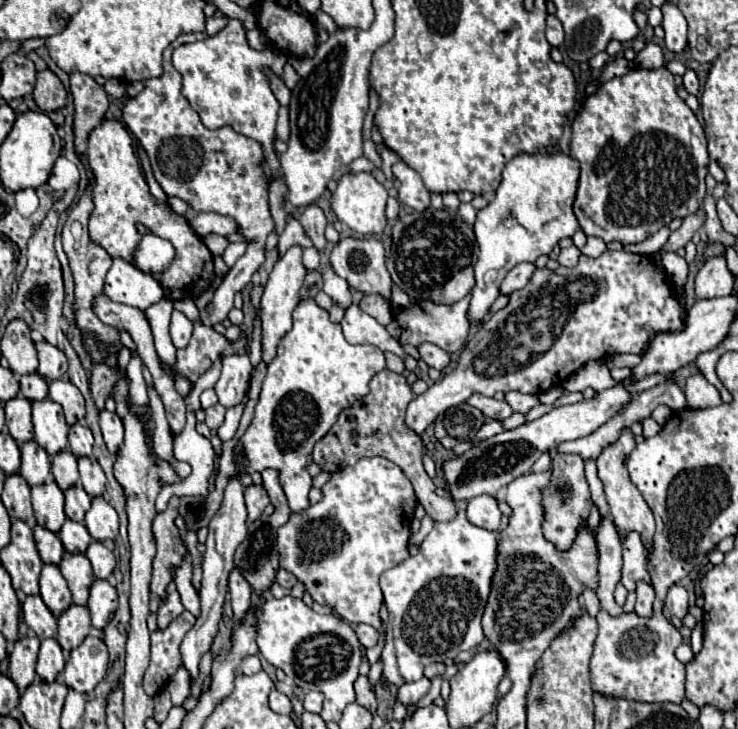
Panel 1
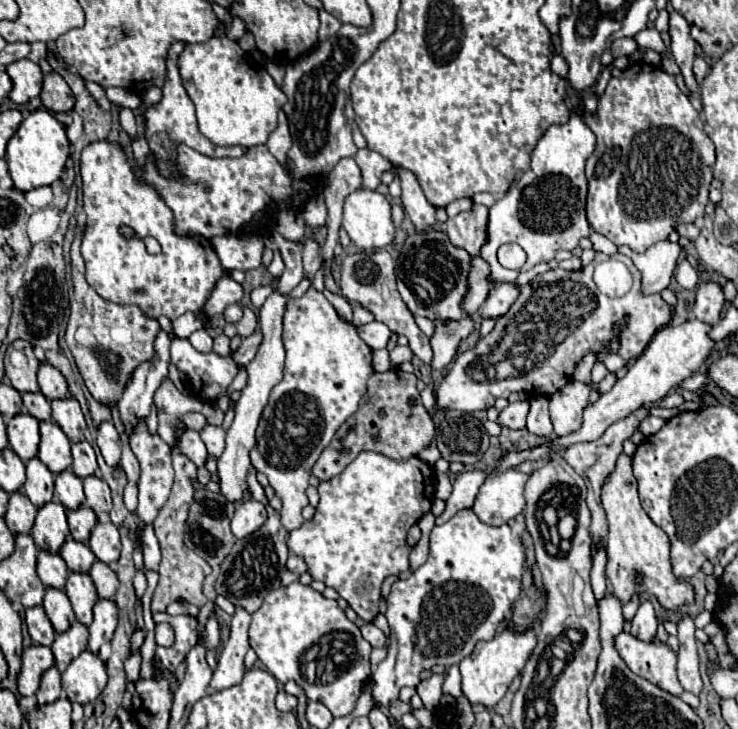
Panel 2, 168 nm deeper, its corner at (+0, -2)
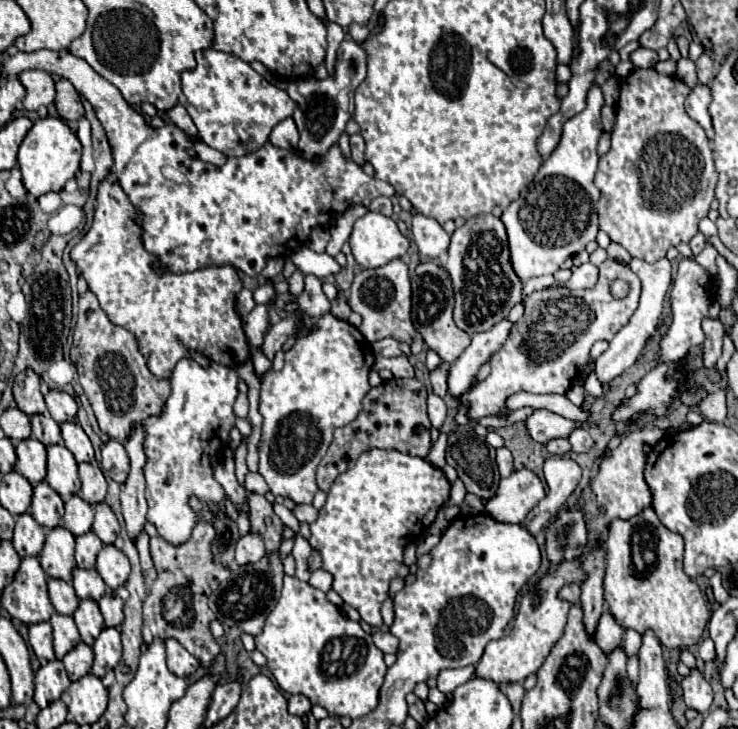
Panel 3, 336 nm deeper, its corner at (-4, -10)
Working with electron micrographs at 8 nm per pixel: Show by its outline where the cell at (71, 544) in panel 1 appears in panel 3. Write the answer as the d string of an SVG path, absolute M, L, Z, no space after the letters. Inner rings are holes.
M74 568L72 586L78 598L94 598L98 600L106 592L106 584L96 568Z

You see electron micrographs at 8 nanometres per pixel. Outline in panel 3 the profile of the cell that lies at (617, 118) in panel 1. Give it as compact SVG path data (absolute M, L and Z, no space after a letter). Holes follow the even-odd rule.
M654 68L634 70L620 84L612 146L598 164L594 184L602 192L598 202L600 230L604 230L612 242L626 248L632 258L640 258L644 262L656 262L666 256L670 246L690 242L698 232L698 222L708 214L710 202L714 200L718 172L712 162L710 140L702 126L686 114L686 94L690 94L690 88L676 76L658 74Z

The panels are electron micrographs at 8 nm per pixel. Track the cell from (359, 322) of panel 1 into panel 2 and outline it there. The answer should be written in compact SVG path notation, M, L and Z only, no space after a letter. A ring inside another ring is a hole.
M368 322L368 324L364 324L364 326L358 326L358 334L360 334L360 338L372 348L372 350L380 350L380 348L386 348L386 344L388 344L388 340L390 340L390 336L392 336L392 332L390 332L390 328L386 326L386 324L382 324L382 322Z

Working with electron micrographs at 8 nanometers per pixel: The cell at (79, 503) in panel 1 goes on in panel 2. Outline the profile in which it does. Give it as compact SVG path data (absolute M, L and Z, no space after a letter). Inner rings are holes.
M80 506L76 512L68 512L68 526L70 526L70 536L76 542L88 542L90 532L96 526L96 514L90 508Z

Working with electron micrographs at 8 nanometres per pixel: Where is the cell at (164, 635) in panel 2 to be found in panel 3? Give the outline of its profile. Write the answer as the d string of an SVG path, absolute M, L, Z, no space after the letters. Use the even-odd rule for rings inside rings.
M176 638L166 640L166 658L168 658L168 668L182 678L192 676L198 668L198 660Z

